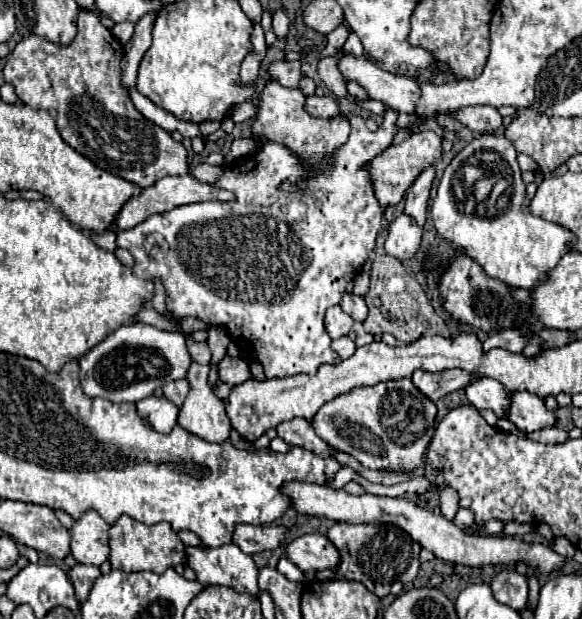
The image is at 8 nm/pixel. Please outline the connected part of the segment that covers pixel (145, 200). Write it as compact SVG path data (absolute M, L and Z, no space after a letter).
M186 173L186 175L174 175L174 177L164 177L160 181L156 181L154 187L148 187L144 189L138 197L132 197L124 207L122 211L116 215L114 219L114 225L112 229L114 231L124 231L124 229L132 229L136 227L138 223L146 221L150 215L160 215L160 213L166 213L166 211L172 211L174 207L180 207L180 205L190 205L190 203L202 203L202 201L234 201L234 195L226 189L220 189L216 185L208 185L208 183L202 183L198 181L194 175Z

